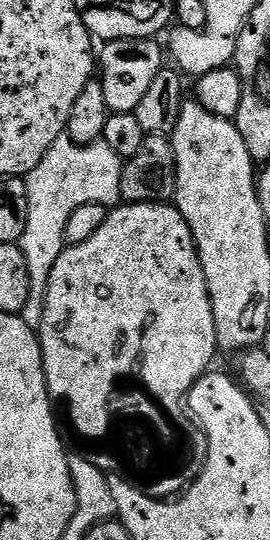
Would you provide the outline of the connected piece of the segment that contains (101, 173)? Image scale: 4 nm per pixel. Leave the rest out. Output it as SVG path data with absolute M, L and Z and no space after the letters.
M62 135L55 139L51 151L47 151L47 155L39 159L39 167L25 174L23 180L27 187L27 227L19 244L23 259L27 259L29 294L19 315L32 329L41 328L49 276L59 255L67 248L67 219L71 219L73 212L87 203L99 203L106 207L122 204L122 164L123 158L115 155L115 151L107 147L104 139L93 145L77 145L71 138Z

